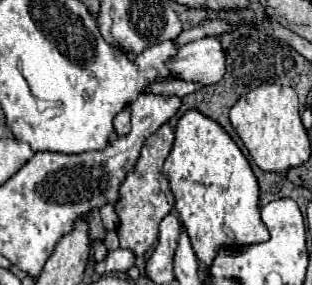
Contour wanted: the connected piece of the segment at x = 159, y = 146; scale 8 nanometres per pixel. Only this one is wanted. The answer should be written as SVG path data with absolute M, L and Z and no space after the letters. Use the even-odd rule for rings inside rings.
M161 125L153 135L149 135L145 139L143 149L141 149L141 157L135 165L135 171L127 175L125 183L121 185L121 199L115 203L115 211L121 219L121 227L117 229L121 247L133 251L135 255L145 255L153 247L153 243L159 235L161 219L167 213L171 213L173 205L175 205L169 183L167 183L165 175L161 173L163 161L169 155L169 137L173 143L173 137L175 137L173 129L169 129L169 125Z

